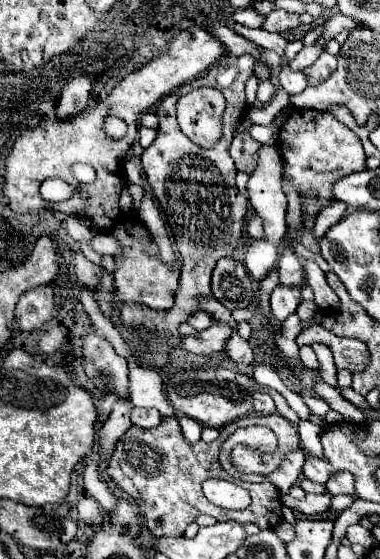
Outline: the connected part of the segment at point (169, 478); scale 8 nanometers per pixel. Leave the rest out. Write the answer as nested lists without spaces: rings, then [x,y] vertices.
[[[270,415],[268,417],[258,417],[258,419],[240,419],[240,421],[234,421],[230,423],[226,429],[220,431],[220,437],[212,443],[204,443],[204,441],[198,441],[194,445],[186,443],[182,433],[180,433],[180,425],[178,425],[178,419],[176,417],[162,417],[160,425],[154,427],[154,429],[142,429],[142,427],[130,427],[120,439],[118,439],[118,445],[116,445],[116,451],[114,451],[114,457],[110,459],[110,465],[108,465],[108,473],[112,477],[112,481],[124,489],[130,497],[134,497],[140,505],[140,511],[146,519],[146,527],[156,535],[156,537],[180,537],[184,535],[184,529],[188,523],[192,523],[200,513],[206,513],[206,515],[212,515],[216,521],[238,521],[238,523],[256,523],[260,529],[268,529],[268,527],[276,527],[280,521],[282,521],[282,501],[280,501],[280,491],[276,491],[276,487],[268,481],[264,483],[242,483],[242,487],[248,489],[250,497],[252,497],[252,503],[250,507],[246,507],[244,511],[228,511],[228,509],[222,509],[222,507],[216,507],[212,505],[204,493],[202,493],[202,481],[210,479],[210,477],[216,477],[216,479],[228,479],[228,481],[234,481],[234,477],[230,477],[220,461],[218,461],[218,451],[220,451],[220,445],[238,429],[238,427],[248,427],[248,425],[266,425],[270,427]]]

